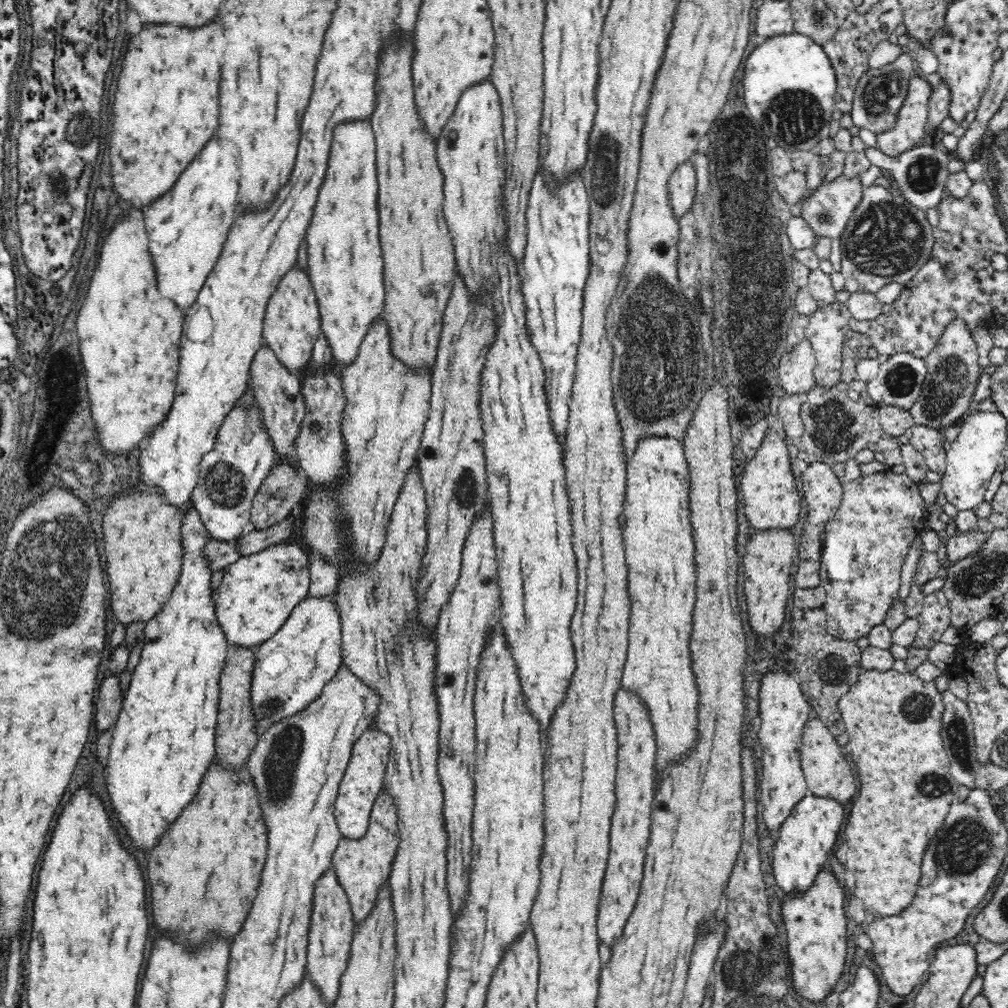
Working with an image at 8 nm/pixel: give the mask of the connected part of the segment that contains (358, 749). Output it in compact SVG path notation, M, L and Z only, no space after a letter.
M375 726L369 727L364 735L356 740L352 756L339 784L335 802L335 821L344 838L350 840L364 838L364 834L368 830L374 802L376 802L376 798L383 788L383 778L385 777L390 749L390 737L384 735L384 732Z

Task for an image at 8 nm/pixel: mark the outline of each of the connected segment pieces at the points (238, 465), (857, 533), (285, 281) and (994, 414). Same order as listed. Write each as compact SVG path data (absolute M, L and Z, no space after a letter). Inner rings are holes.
M257 403L250 408L236 404L224 418L214 448L202 456L198 484L191 501L200 515L207 532L207 540L238 540L242 528L251 520L254 496L277 464L272 441L261 421L261 408Z
M886 468L868 476L861 476L843 484L843 497L840 508L826 523L820 550L820 584L825 588L826 598L823 604L827 612L825 629L836 638L856 641L864 638L871 628L884 622L885 616L898 595L901 568L913 540L928 529L924 517L924 499L920 495L918 483L905 473L896 474Z
M293 267L280 278L276 290L268 298L263 322L263 339L276 358L289 370L302 374L309 366L316 340L321 336L318 301L308 273Z
M972 411L960 422L960 433L953 443L947 444L946 470L941 476L941 490L946 500L959 511L973 510L984 502L984 494L998 464L1007 450L1007 420L998 411Z

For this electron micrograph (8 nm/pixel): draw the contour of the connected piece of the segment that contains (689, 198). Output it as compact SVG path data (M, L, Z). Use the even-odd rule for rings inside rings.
M690 161L679 164L679 167L668 178L669 200L678 220L686 216L693 208L697 192L697 176Z

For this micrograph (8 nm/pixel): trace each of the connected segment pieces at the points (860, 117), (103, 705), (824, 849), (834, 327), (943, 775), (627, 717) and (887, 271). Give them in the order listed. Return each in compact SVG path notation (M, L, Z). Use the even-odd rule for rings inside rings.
M902 53L893 63L879 69L868 69L856 85L852 101L851 117L858 128L868 128L874 134L882 134L896 126L898 110L907 95L909 80L915 75L914 60L908 53Z
M112 673L102 680L99 688L98 703L95 704L94 722L98 736L108 728L113 728L123 706L122 693L120 693L120 676Z
M809 793L782 822L777 843L773 848L773 874L776 884L785 894L806 892L814 884L816 876L829 865L832 866L828 864L828 858L832 858L830 854L834 852L842 820L844 808L838 802Z
M837 300L829 305L819 305L816 312L808 316L809 324L805 331L805 338L810 341L815 356L813 377L818 386L832 388L841 381L842 349L846 336L851 332L849 326L851 317L849 308Z
M874 670L863 671L859 675L858 681L850 689L847 694L839 701L839 711L841 719L846 724L850 738L850 744L856 744L856 748L852 748L850 756L854 760L854 764L858 766L858 780L860 780L860 794L854 800L854 806L850 808L850 816L846 822L846 846L848 846L848 860L846 860L846 868L854 874L856 878L856 886L854 886L854 894L864 902L866 910L880 916L896 916L900 914L914 898L916 888L918 888L918 880L920 880L920 866L922 866L922 854L928 848L928 842L932 840L932 836L936 834L936 830L942 826L950 802L956 802L958 796L954 792L948 792L948 780L950 774L950 764L946 758L946 752L942 748L942 738L940 738L940 726L942 726L942 713L944 710L944 702L942 694L938 692L935 682L924 682L920 680L915 673L901 674L896 670L888 670L887 672L878 672Z
M622 687L615 695L614 720L617 731L616 804L611 820L610 850L599 900L597 935L604 945L614 947L636 904L650 836L654 798L656 734L642 699Z
M870 185L864 188L863 198L841 239L841 272L845 277L845 289L854 292L876 292L890 282L904 284L910 281L928 262L934 246L934 227L930 226L926 214L912 207L902 196L890 197L890 190L880 185Z

